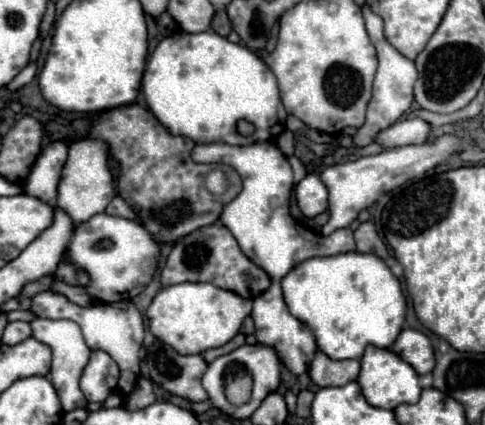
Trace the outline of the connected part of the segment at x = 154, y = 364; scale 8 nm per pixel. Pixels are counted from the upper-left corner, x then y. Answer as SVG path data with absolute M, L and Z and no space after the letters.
M156 340L148 348L146 364L150 378L166 392L190 402L202 402L208 398L200 382L208 368L202 356L180 356L174 348Z

